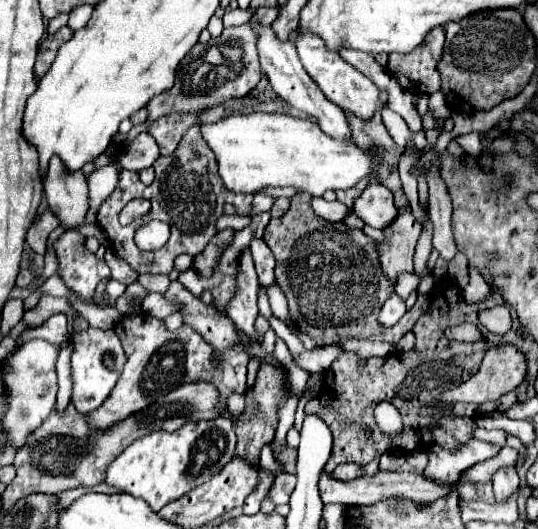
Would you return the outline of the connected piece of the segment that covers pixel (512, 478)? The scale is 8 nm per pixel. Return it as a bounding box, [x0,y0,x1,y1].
[491,468,519,502]

